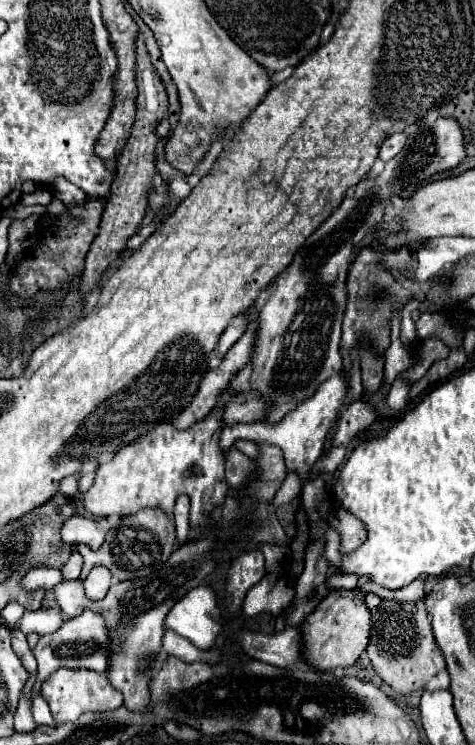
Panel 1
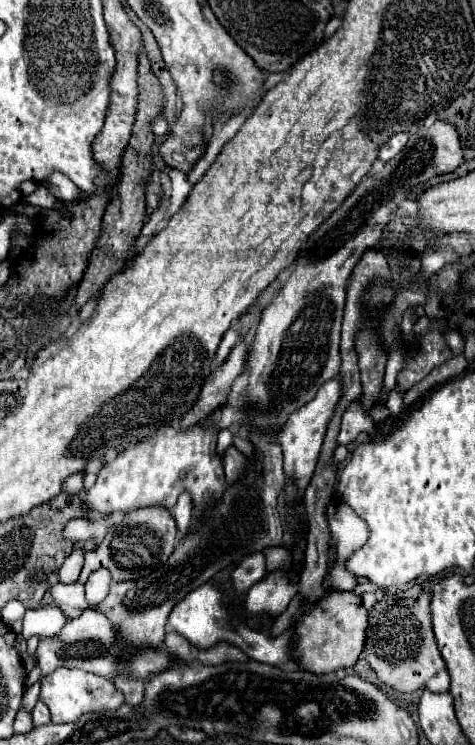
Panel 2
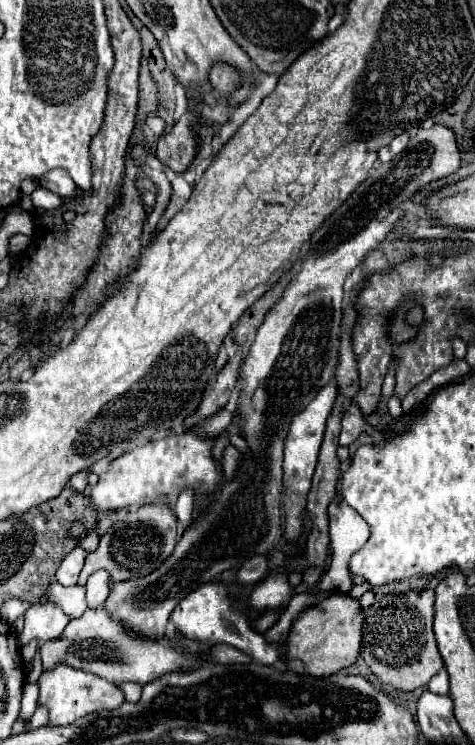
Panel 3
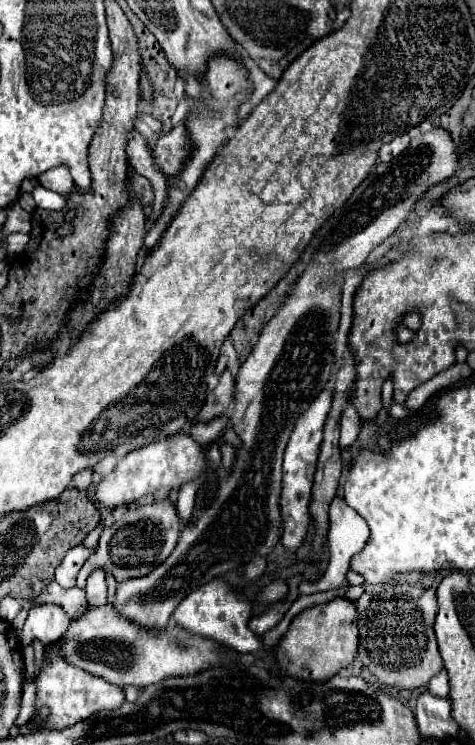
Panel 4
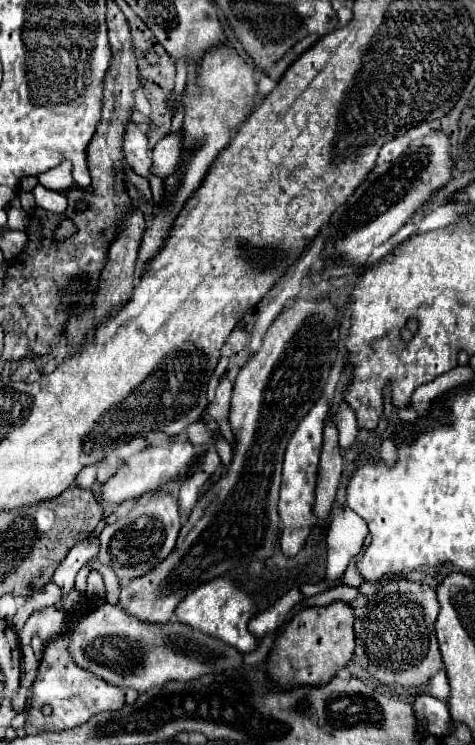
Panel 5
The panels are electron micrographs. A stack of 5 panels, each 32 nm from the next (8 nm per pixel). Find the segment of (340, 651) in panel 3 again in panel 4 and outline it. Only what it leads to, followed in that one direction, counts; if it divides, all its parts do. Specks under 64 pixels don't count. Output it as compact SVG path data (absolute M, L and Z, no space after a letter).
M332 598L330 602L300 612L276 648L276 660L284 674L304 680L328 680L354 662L358 654L358 610L356 602Z

